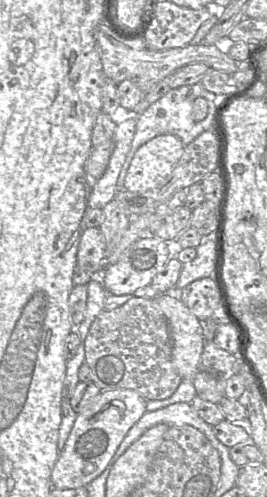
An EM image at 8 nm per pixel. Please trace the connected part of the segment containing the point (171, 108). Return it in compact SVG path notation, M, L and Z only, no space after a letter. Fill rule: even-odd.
M201 83L182 86L171 89L163 97L152 103L142 114L138 115L131 148L117 179L117 192L124 189L124 181L128 168L135 152L141 145L162 134L173 134L177 136L184 145L189 144L202 132L210 129L214 105L218 98L219 97L212 92L206 90Z

